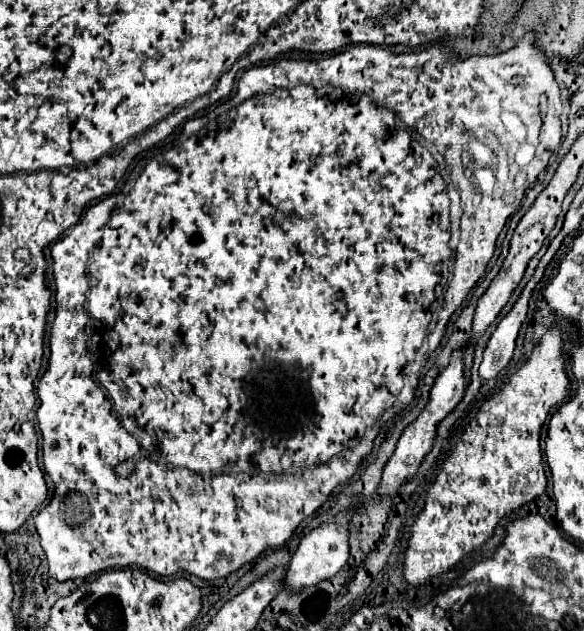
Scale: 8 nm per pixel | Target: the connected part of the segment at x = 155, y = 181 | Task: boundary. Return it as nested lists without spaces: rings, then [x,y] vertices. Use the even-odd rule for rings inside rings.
[[[540,22],[540,24],[536,24],[530,32],[526,32],[526,40],[520,40],[520,42],[518,42],[514,48],[510,48],[508,52],[494,54],[494,56],[470,56],[470,58],[466,58],[466,60],[456,58],[456,56],[454,56],[448,48],[444,48],[444,46],[430,46],[430,48],[426,48],[426,50],[408,52],[408,54],[390,54],[390,52],[384,50],[384,48],[362,44],[362,46],[352,46],[352,48],[340,52],[340,54],[334,54],[334,56],[324,58],[324,60],[318,60],[318,62],[308,62],[308,60],[283,57],[275,60],[272,64],[264,64],[264,66],[250,68],[250,70],[246,70],[246,72],[242,74],[242,78],[238,80],[238,88],[236,88],[236,92],[232,94],[232,96],[238,96],[238,102],[242,102],[242,104],[238,104],[238,106],[232,110],[232,98],[230,98],[228,102],[224,102],[224,104],[220,104],[218,108],[214,108],[212,112],[208,112],[204,118],[200,118],[200,120],[202,120],[202,126],[200,126],[200,130],[196,130],[196,132],[192,134],[192,138],[190,138],[190,136],[188,136],[188,140],[184,138],[180,144],[174,144],[170,150],[166,150],[164,154],[152,158],[152,160],[146,164],[146,168],[144,168],[142,174],[136,178],[136,182],[134,182],[134,186],[130,188],[130,192],[128,192],[126,196],[118,196],[118,204],[116,204],[116,200],[102,200],[102,202],[98,202],[98,204],[92,204],[92,206],[84,212],[82,220],[80,220],[66,236],[62,236],[58,242],[52,244],[50,252],[52,252],[52,258],[54,258],[56,318],[54,318],[54,324],[52,324],[52,328],[50,328],[50,360],[48,360],[48,368],[46,368],[44,376],[40,378],[40,382],[38,382],[38,396],[40,396],[38,426],[40,426],[42,438],[44,438],[44,444],[42,444],[44,468],[46,468],[46,472],[48,472],[48,476],[52,478],[52,482],[54,482],[56,488],[54,488],[54,496],[52,496],[50,504],[48,504],[44,510],[40,510],[40,512],[36,514],[36,518],[34,518],[38,536],[40,536],[40,544],[42,544],[44,552],[46,552],[48,564],[50,564],[50,576],[54,576],[56,580],[64,582],[64,580],[72,580],[72,578],[92,576],[92,574],[98,574],[98,572],[104,572],[104,570],[112,570],[112,568],[138,566],[138,568],[144,568],[144,570],[148,570],[148,572],[152,572],[152,574],[156,574],[156,576],[172,576],[172,574],[176,574],[176,572],[180,572],[180,570],[186,570],[186,572],[190,572],[190,574],[194,574],[194,576],[198,576],[198,578],[204,578],[204,580],[224,578],[224,576],[236,572],[238,568],[242,568],[246,562],[252,562],[264,548],[268,548],[268,546],[274,546],[274,548],[282,546],[282,544],[292,536],[292,532],[296,530],[296,526],[298,526],[304,518],[312,516],[312,514],[328,500],[330,492],[332,492],[338,484],[342,484],[342,482],[348,480],[352,474],[356,474],[356,470],[358,470],[362,458],[364,458],[366,454],[370,454],[370,450],[372,450],[372,440],[374,440],[374,436],[376,436],[376,430],[374,430],[374,428],[370,428],[370,430],[366,430],[366,428],[372,426],[372,424],[380,418],[380,414],[382,414],[386,408],[390,408],[390,406],[394,404],[394,400],[396,400],[396,398],[394,398],[392,384],[402,382],[404,368],[406,368],[408,362],[414,360],[414,354],[416,354],[416,350],[422,346],[424,338],[426,338],[426,342],[428,342],[428,354],[438,348],[438,344],[440,344],[440,340],[442,340],[442,336],[444,336],[444,330],[446,330],[446,324],[448,324],[450,316],[452,316],[454,310],[462,304],[462,300],[466,298],[466,294],[470,292],[470,288],[472,288],[472,286],[480,280],[480,276],[484,274],[484,270],[486,270],[486,266],[488,266],[488,262],[490,262],[490,258],[492,258],[492,254],[494,254],[494,250],[496,250],[496,240],[498,240],[498,236],[500,236],[500,232],[502,232],[506,220],[518,210],[518,206],[520,206],[520,202],[522,202],[522,198],[524,198],[524,192],[532,186],[532,182],[538,178],[538,174],[540,174],[542,170],[546,170],[546,166],[548,166],[548,162],[550,162],[550,156],[552,156],[554,150],[560,146],[560,136],[562,136],[562,132],[560,132],[560,112],[562,112],[560,86],[558,86],[558,82],[556,82],[556,78],[554,78],[554,72],[552,72],[552,68],[550,68],[550,64],[548,64],[546,52],[544,52],[540,46],[536,46],[538,34],[544,34],[544,32],[546,32],[546,24]],[[348,90],[360,90],[360,92],[364,92],[366,96],[350,94]],[[396,118],[400,118],[400,120],[406,124],[408,130],[418,130],[418,136],[424,138],[426,142],[434,144],[434,146],[440,146],[440,144],[462,144],[462,132],[469,137],[469,149],[463,149],[462,152],[462,166],[468,170],[470,178],[476,182],[476,188],[478,188],[478,194],[480,194],[480,196],[477,194],[477,197],[474,197],[474,206],[478,206],[478,210],[472,210],[472,214],[468,214],[468,210],[466,210],[464,222],[460,222],[460,218],[455,218],[455,240],[451,240],[450,232],[450,198],[448,198],[448,192],[446,192],[446,182],[444,182],[444,178],[442,178],[440,172],[438,172],[438,164],[436,164],[436,160],[430,156],[430,152],[428,152],[424,146],[420,146],[420,144],[412,138],[412,134],[410,134],[406,128],[402,128],[402,126],[398,124]],[[480,134],[485,134],[484,143],[480,142]],[[258,146],[262,146],[262,152],[224,152],[224,150],[256,150]],[[86,262],[88,262],[88,270],[90,270],[90,272],[88,272],[88,274],[90,274],[88,314],[90,314],[90,322],[92,322],[90,354],[88,354],[89,337],[86,334],[88,314],[86,314],[86,310],[84,310],[86,303],[86,282],[88,282],[88,278],[86,278]],[[94,370],[96,370],[96,378],[98,378],[100,386],[102,386],[102,388],[108,392],[108,396],[112,398],[112,402],[114,402],[114,406],[116,406],[116,412],[120,414],[122,424],[118,422],[118,418],[116,418],[116,414],[114,414],[114,410],[112,410],[112,406],[110,406],[110,400],[106,398],[106,394],[102,394],[102,388],[98,386],[98,382],[94,382]],[[138,444],[144,446],[144,450],[150,450],[150,454],[152,454],[152,444],[154,444],[154,456],[158,454],[160,462],[164,462],[164,464],[168,464],[168,466],[162,466],[162,464],[154,462],[152,458],[142,456],[142,454],[140,454],[142,448],[140,448]],[[170,466],[182,466],[182,468],[188,468],[188,470],[170,468]],[[210,472],[234,472],[234,474],[202,476],[202,474],[210,474]],[[238,472],[250,472],[250,474],[262,474],[262,476],[264,476],[264,474],[270,474],[270,472],[278,472],[278,474],[274,474],[274,476],[264,476],[264,478],[252,478],[250,474],[238,474]]]

